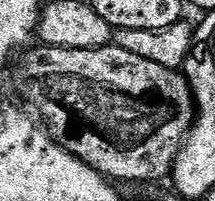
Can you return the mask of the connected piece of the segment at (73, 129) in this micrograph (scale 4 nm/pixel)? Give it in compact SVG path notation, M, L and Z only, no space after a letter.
M44 44L38 47L38 50L30 49L30 54L17 66L17 90L29 101L28 109L40 119L53 140L81 158L92 170L118 183L168 179L174 157L195 116L184 73L163 68L163 64L154 64L152 60L143 60L143 56L135 56L115 44L90 50Z

